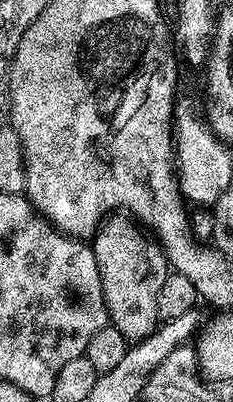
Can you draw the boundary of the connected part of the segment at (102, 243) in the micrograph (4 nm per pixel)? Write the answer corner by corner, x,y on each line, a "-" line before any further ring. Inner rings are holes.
114,212
103,221
92,238
96,268
100,268
100,284
104,288
109,325
125,336
127,343
139,342
158,329
156,296
168,273
166,253
161,245
133,217

